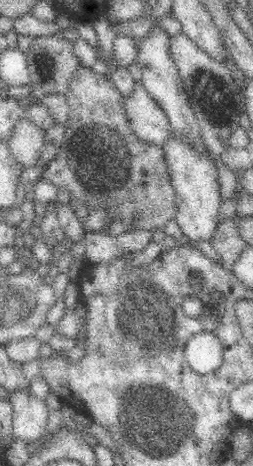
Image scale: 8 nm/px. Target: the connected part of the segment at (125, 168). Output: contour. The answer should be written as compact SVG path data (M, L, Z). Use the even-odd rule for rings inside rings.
M76 58L76 70L68 80L65 97L68 101L68 114L64 126L63 142L55 159L41 172L38 167L30 167L22 172L20 186L26 189L37 181L49 180L58 191L68 191L71 201L85 204L88 211L102 207L106 218L103 228L118 221L128 229L126 232L155 232L164 229L166 224L177 216L174 190L169 184L168 167L162 155L162 149L155 144L139 139L128 124L122 95L109 75L97 73L93 67L82 65Z

